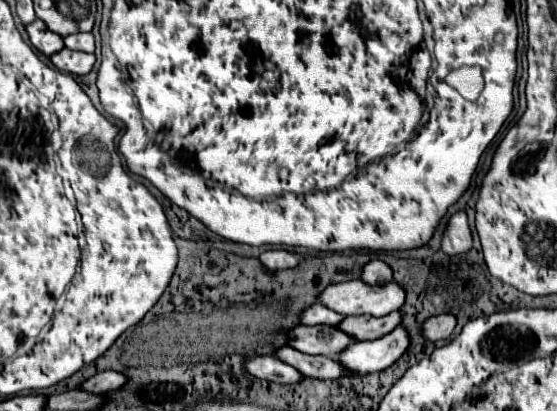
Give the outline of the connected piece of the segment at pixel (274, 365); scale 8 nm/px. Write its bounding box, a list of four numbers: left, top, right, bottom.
[246,356,304,384]

